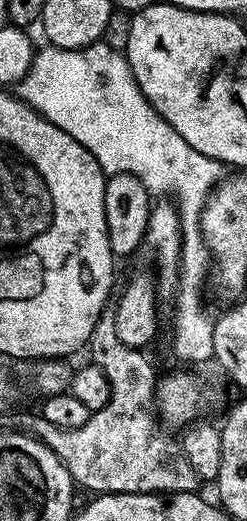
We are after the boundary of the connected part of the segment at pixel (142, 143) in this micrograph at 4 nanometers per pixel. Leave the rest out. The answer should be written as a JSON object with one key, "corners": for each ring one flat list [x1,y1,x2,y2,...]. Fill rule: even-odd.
{"corners":[[104,43,92,44,90,46,84,46,83,49,76,50,64,50,53,47,45,47,46,49,39,48,35,52,34,60,31,63,30,70,23,75,21,81,16,85,17,96,21,97,22,102,25,105,30,105,34,108,40,116,44,119,48,119,48,123,56,123,56,127,60,127,60,131,64,131,68,135,72,135,72,139,76,139,76,143,80,143,86,148,90,154,97,159,100,163,100,167,107,174,112,173,131,173,136,175,136,179,140,179,140,183,144,183,151,195,165,195,167,198,173,199,176,202,176,208,179,217,179,226,182,229,182,246,180,247,179,255,179,277,178,288,172,298,172,304,174,304,174,353,182,361,187,361,187,366,198,367,201,361,210,361,214,355,214,322,213,316,209,317,206,314,206,305,202,302,202,288,208,285,208,274,211,272,212,266,210,263,210,253,206,249,206,244,202,242,202,212,204,211,204,203,208,199,208,195,213,191,214,186,222,180,224,176,224,166,221,161,213,161,210,157,200,155,200,151,196,151,192,147,188,147,188,143,184,143,184,139,180,139,173,127,165,121,158,112,153,109,148,103,148,99,140,91,140,87,136,83,136,79,132,75,130,70,130,64,126,62,125,52,108,47]]}

